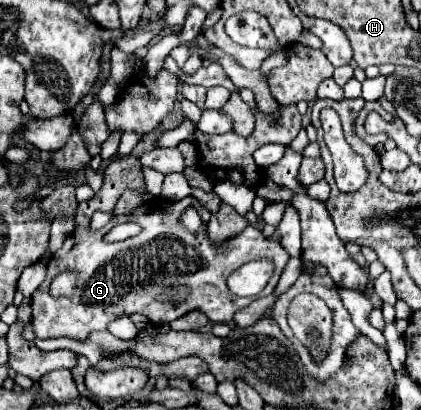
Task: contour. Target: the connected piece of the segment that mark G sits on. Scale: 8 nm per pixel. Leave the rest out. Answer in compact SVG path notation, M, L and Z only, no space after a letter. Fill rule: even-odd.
M186 196L182 200L166 202L158 200L152 204L146 204L144 208L132 210L130 214L114 216L104 228L92 230L90 226L78 226L74 234L70 234L62 248L56 250L48 262L46 268L46 280L40 284L40 288L32 294L32 326L38 338L74 338L78 342L88 340L90 332L94 330L108 330L108 324L120 316L130 316L134 312L146 314L152 324L160 326L166 322L176 320L178 316L184 316L190 310L204 310L212 322L232 322L232 316L248 306L252 298L240 298L234 296L228 286L226 278L238 270L242 264L258 258L270 258L276 264L274 276L264 288L262 296L268 296L274 292L278 278L290 260L290 254L276 238L266 238L262 230L248 226L240 236L230 240L222 250L214 250L208 240L207 225L211 213L194 196ZM188 206L196 206L202 220L203 229L198 234L190 234L184 228L178 226L180 212ZM122 220L134 220L142 226L142 232L130 240L124 240L116 246L106 246L102 242L102 236ZM66 270L76 270L78 276L78 288L70 298L52 298L48 294L48 286L52 278ZM174 288L188 288L188 298L180 302L178 306L170 300L158 300L158 294L172 292Z

